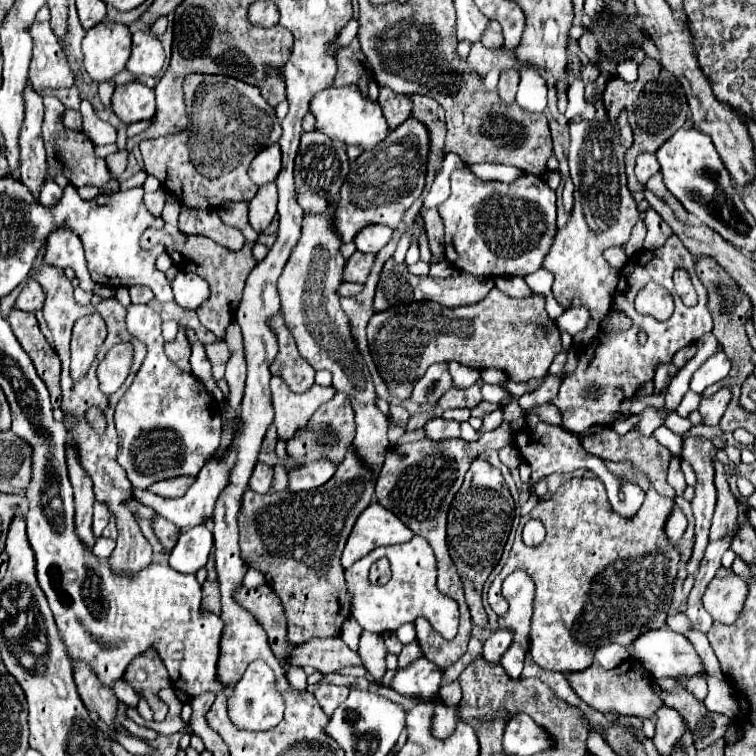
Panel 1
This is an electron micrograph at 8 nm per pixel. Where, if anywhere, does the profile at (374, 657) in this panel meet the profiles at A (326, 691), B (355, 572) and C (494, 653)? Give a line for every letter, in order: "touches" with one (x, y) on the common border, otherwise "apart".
A: apart
B: touches (374, 632)
C: apart

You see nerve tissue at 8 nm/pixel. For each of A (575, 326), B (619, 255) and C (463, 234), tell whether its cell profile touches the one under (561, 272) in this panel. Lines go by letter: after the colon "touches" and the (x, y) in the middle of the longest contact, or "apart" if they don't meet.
A: touches (588, 312)
B: touches (607, 260)
C: touches (550, 248)

